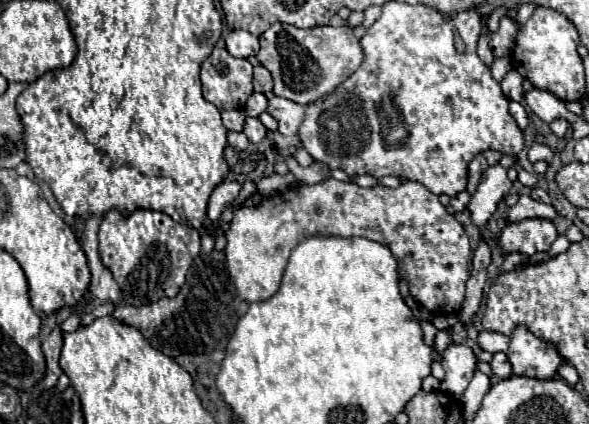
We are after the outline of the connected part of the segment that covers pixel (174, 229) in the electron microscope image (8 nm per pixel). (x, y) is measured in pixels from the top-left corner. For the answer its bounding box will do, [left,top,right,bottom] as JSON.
[99,209,201,307]

